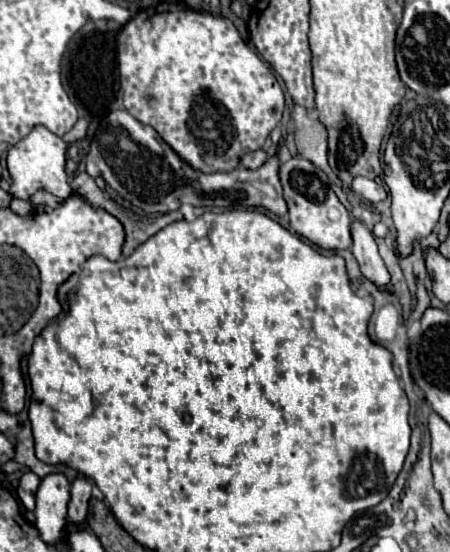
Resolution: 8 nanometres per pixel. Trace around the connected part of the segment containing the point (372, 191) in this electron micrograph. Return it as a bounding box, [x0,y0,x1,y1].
[351,176,387,204]

